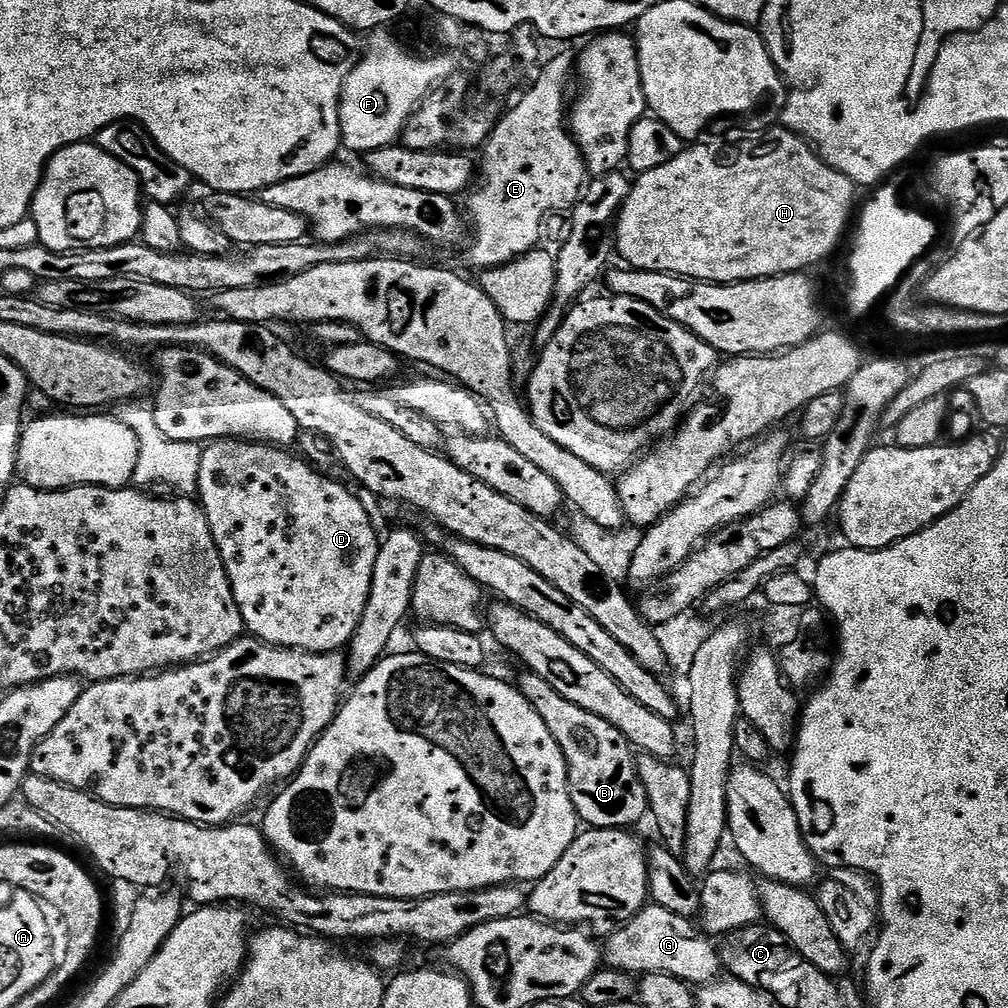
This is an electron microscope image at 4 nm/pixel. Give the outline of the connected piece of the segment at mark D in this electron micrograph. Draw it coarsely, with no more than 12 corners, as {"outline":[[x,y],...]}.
{"outline":[[213,440],[198,500],[255,639],[352,643],[380,540],[291,451]]}

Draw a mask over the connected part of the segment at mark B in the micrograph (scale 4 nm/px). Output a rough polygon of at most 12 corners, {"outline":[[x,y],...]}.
{"outline":[[546,678],[518,687],[568,763],[577,817],[631,829],[650,812],[632,744]]}

